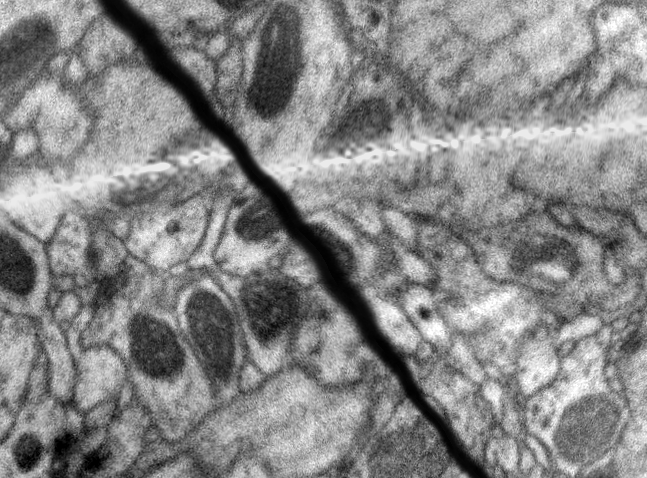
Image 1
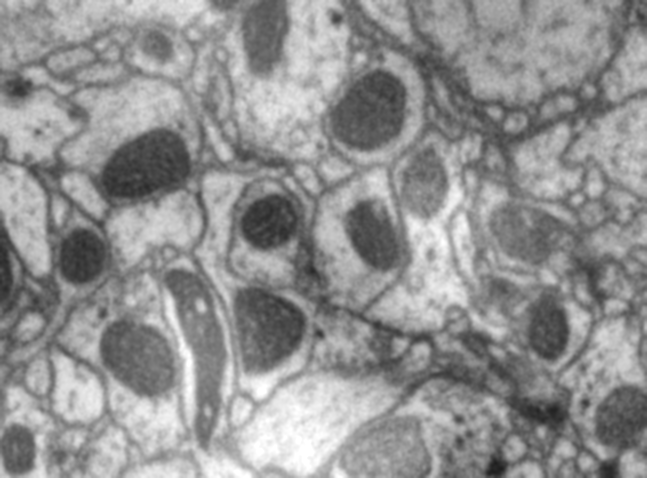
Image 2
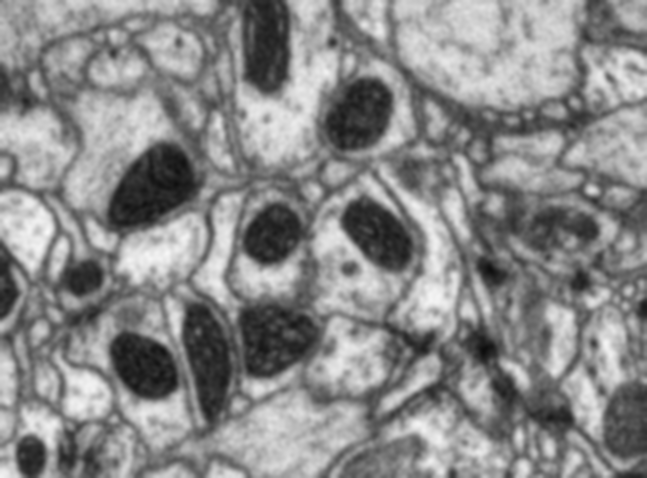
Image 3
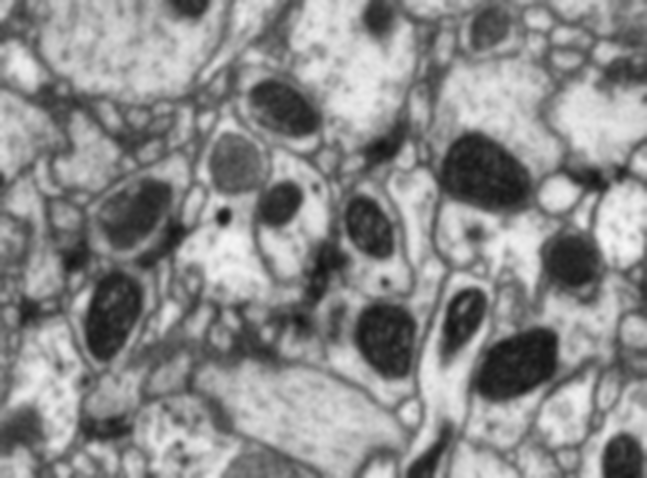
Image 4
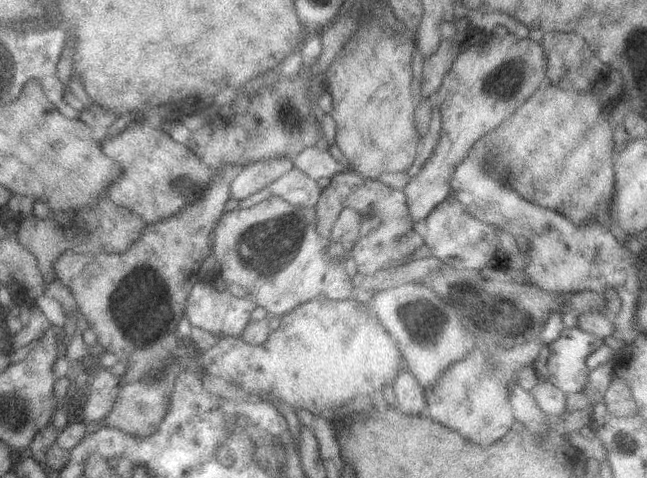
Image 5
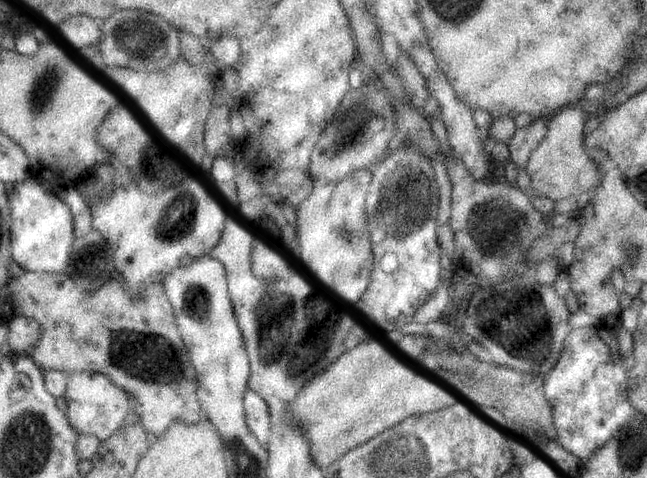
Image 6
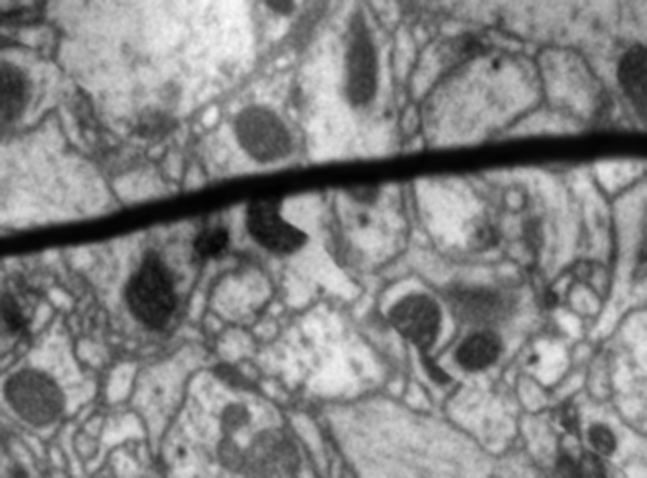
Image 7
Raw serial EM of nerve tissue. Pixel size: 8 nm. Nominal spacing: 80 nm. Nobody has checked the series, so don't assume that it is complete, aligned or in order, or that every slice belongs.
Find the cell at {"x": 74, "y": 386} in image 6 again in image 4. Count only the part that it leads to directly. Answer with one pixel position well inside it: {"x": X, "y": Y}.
{"x": 563, "y": 418}

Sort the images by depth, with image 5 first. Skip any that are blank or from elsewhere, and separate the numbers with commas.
5, 7, 1, 3, 2, 4, 6

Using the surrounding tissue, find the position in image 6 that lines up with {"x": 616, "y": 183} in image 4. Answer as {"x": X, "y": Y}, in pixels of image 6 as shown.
{"x": 36, "y": 178}

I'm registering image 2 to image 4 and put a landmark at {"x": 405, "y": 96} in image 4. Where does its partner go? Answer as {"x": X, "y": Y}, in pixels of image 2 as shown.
{"x": 236, "y": 100}

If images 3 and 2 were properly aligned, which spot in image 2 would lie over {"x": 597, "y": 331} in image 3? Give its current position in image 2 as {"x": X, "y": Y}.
{"x": 609, "y": 337}

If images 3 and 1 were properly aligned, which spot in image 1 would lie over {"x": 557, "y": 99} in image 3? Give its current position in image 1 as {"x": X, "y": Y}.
{"x": 569, "y": 78}

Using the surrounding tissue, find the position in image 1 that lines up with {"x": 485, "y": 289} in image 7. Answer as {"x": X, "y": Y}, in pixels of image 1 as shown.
{"x": 151, "y": 294}

